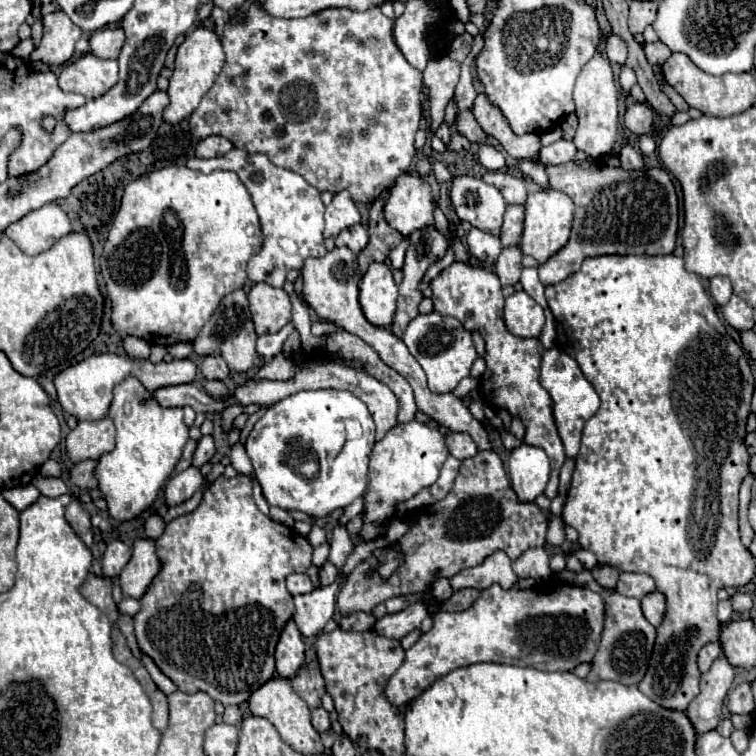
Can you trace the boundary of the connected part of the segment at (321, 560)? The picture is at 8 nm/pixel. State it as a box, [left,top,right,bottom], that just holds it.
[312,542,330,567]

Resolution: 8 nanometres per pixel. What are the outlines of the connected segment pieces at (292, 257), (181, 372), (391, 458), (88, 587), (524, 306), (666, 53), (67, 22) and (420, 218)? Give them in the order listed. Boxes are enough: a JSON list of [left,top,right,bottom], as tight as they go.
[[186,149,326,287],[54,353,196,421],[350,419,450,545],[82,573,118,623],[504,291,544,337],[644,41,672,65],[30,11,82,65],[384,173,434,237]]

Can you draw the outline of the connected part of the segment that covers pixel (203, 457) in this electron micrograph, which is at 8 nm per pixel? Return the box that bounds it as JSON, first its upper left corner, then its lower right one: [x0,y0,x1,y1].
[192,435,214,467]

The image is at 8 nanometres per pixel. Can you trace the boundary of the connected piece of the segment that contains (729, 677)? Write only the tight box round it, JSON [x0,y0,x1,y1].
[686,655,734,733]

